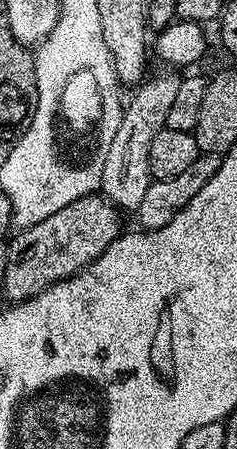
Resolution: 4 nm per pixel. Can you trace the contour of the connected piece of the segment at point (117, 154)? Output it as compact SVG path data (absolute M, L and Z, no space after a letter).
M167 72L171 74L159 74L148 77L134 91L135 94L126 103L123 119L117 128L117 136L113 136L113 144L109 144L109 153L105 155L105 168L101 168L101 193L112 206L123 212L133 212L141 204L141 199L145 197L145 191L149 189L152 182L151 169L149 168L149 144L153 144L153 136L157 136L157 132L165 129L167 117L169 116L169 108L173 104L173 99L177 96L177 88L179 87L180 75L175 72Z

